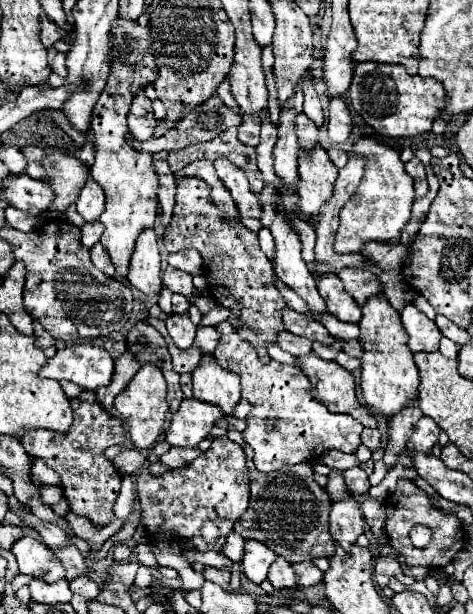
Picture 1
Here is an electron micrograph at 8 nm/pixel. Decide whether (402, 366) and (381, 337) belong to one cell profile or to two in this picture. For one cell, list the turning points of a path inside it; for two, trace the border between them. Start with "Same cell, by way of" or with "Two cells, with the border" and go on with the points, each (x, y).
Same cell, by way of (399, 349)

